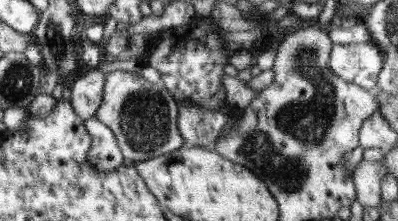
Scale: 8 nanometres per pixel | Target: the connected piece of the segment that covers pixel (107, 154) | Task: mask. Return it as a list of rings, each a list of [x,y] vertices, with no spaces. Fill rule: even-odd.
[[[96,116],[85,120],[84,125],[92,138],[91,151],[87,153],[90,163],[100,173],[111,172],[120,167],[125,158],[117,146],[114,132]]]

